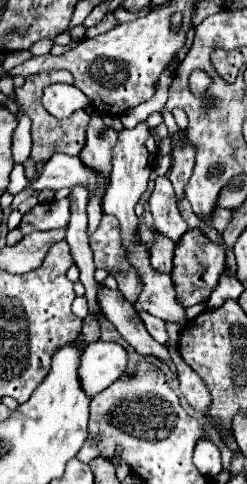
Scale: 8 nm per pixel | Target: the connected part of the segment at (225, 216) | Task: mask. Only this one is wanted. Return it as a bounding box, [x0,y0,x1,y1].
[211,208,231,232]

